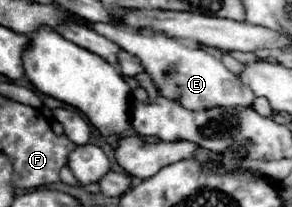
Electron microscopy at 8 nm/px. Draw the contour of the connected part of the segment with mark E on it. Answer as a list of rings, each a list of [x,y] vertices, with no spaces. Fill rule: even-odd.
[[[85,21],[85,27],[117,43],[127,53],[137,55],[141,63],[145,65],[145,71],[153,77],[155,87],[161,91],[161,95],[165,95],[167,99],[179,101],[185,109],[197,111],[197,109],[209,109],[213,105],[215,107],[217,105],[221,107],[235,107],[235,105],[251,107],[253,105],[253,99],[255,99],[253,91],[249,91],[249,87],[245,87],[245,83],[241,83],[241,79],[235,77],[219,59],[215,59],[213,55],[209,55],[207,51],[199,47],[191,47],[189,43],[181,39],[173,39],[161,33],[145,35],[145,33],[119,27],[119,25],[109,25],[109,23],[87,23]]]

